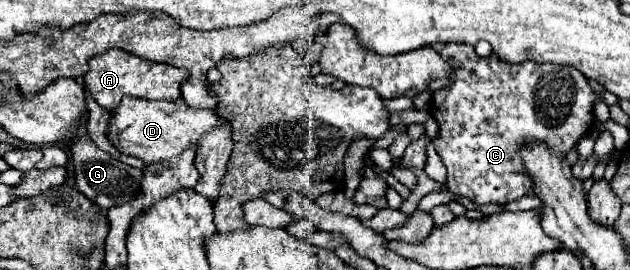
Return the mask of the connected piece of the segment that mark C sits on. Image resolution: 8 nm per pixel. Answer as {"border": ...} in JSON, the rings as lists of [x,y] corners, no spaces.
{"border":[[[449,43],[441,49],[441,57],[451,65],[453,83],[433,93],[431,111],[439,123],[439,135],[433,139],[435,151],[447,167],[447,187],[455,195],[463,195],[479,205],[485,203],[509,203],[529,193],[533,179],[523,169],[521,151],[529,145],[545,145],[549,151],[569,153],[577,141],[593,127],[593,101],[595,93],[589,87],[583,73],[565,65],[533,63],[525,61],[509,65],[497,59],[497,55],[477,57],[471,45]]]}

